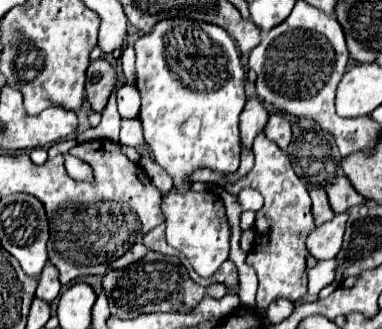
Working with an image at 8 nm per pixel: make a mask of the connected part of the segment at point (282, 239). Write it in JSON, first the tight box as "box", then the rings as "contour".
{"box":[190,132,317,308],"contour":[[[263,132],[253,142],[253,154],[255,154],[253,170],[235,184],[225,184],[223,174],[211,172],[209,168],[196,170],[190,182],[223,184],[225,190],[231,194],[237,194],[241,188],[251,186],[263,194],[265,204],[257,212],[257,222],[255,222],[257,240],[255,240],[255,248],[247,256],[247,264],[253,266],[259,276],[257,306],[267,308],[277,298],[287,298],[295,302],[297,298],[307,294],[307,272],[317,264],[317,260],[307,252],[305,238],[315,228],[315,224],[313,224],[313,214],[311,214],[309,192],[305,184],[299,180],[299,176],[295,174],[289,156],[277,144],[267,140]]]}

